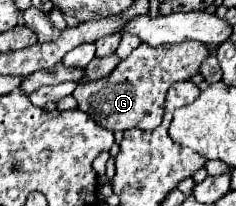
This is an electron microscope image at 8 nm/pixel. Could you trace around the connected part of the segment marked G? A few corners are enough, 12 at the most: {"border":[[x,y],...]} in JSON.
{"border":[[140,43],[108,77],[78,85],[80,111],[110,131],[154,129],[168,87],[208,47]]}

